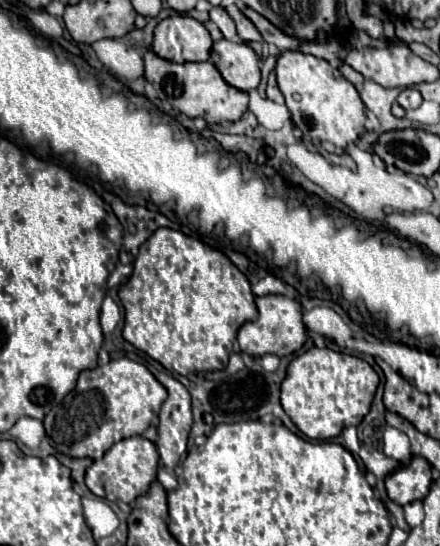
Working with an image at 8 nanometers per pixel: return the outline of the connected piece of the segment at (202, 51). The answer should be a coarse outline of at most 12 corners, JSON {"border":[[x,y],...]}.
{"border":[[190,16],[154,30],[154,52],[176,63],[206,62],[210,32]]}

